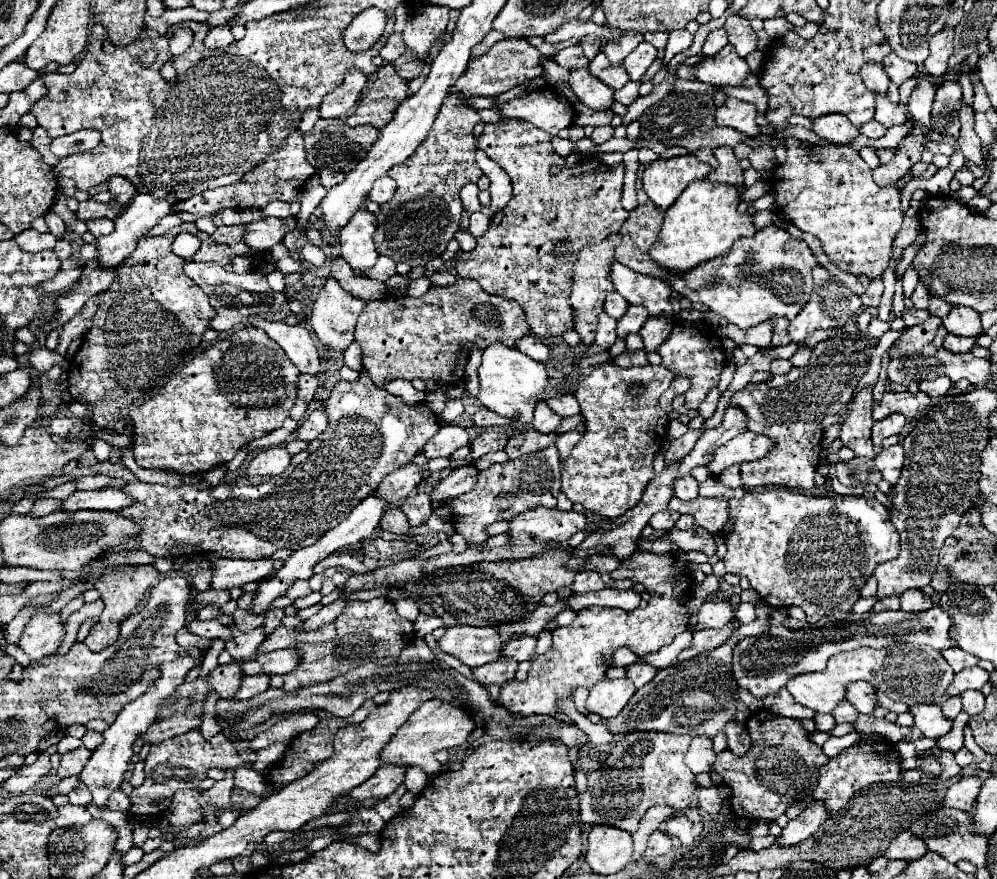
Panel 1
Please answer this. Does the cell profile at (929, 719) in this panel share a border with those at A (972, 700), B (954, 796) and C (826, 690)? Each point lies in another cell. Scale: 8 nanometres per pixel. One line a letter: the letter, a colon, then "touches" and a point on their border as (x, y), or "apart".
A: apart
B: apart
C: touches (924, 703)

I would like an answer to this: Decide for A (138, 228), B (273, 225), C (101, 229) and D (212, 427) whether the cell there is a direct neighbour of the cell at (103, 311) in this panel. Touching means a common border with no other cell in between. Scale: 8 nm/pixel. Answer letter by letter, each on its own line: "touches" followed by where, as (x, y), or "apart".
A: touches (133, 249)
B: touches (256, 251)
C: apart
D: touches (158, 390)

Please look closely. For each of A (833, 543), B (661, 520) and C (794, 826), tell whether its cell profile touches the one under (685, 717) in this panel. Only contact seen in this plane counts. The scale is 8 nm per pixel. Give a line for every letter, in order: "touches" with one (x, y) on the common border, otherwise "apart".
A: touches (767, 603)
B: apart
C: apart

